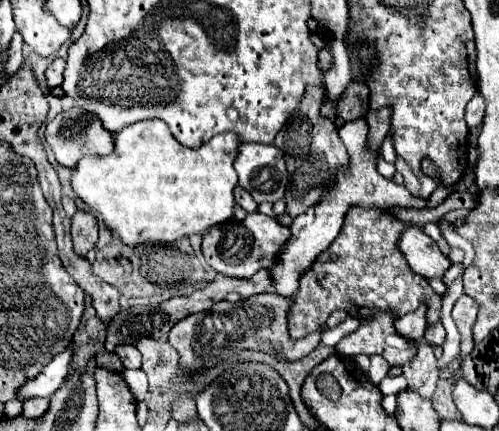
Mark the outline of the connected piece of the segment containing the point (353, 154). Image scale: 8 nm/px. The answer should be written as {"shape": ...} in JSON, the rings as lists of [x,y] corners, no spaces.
{"shape":[[[364,117],[346,121],[340,127],[340,137],[348,149],[350,163],[344,167],[338,167],[336,183],[322,195],[322,199],[316,205],[312,205],[304,215],[298,215],[294,219],[294,223],[290,225],[292,237],[282,249],[280,263],[272,269],[276,293],[280,293],[284,297],[292,297],[298,291],[300,271],[308,269],[314,263],[314,259],[324,249],[328,249],[330,243],[338,237],[338,233],[344,225],[344,217],[352,205],[360,205],[360,207],[368,207],[368,209],[372,209],[372,207],[376,207],[376,209],[392,209],[392,207],[420,209],[422,205],[426,205],[426,201],[422,201],[420,197],[414,197],[404,185],[396,185],[392,179],[386,179],[378,173],[376,161],[380,157],[380,151],[374,151],[368,147],[368,123]]]}

